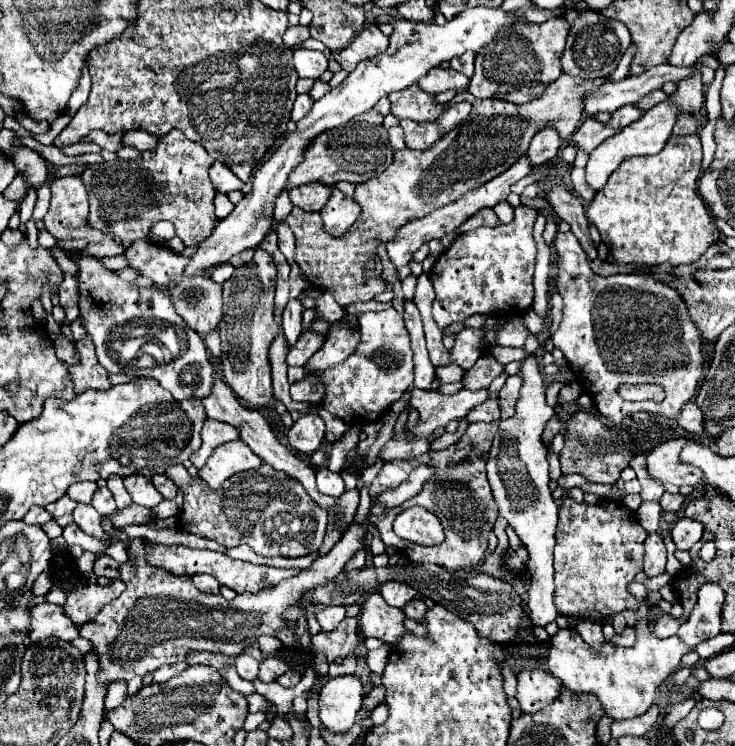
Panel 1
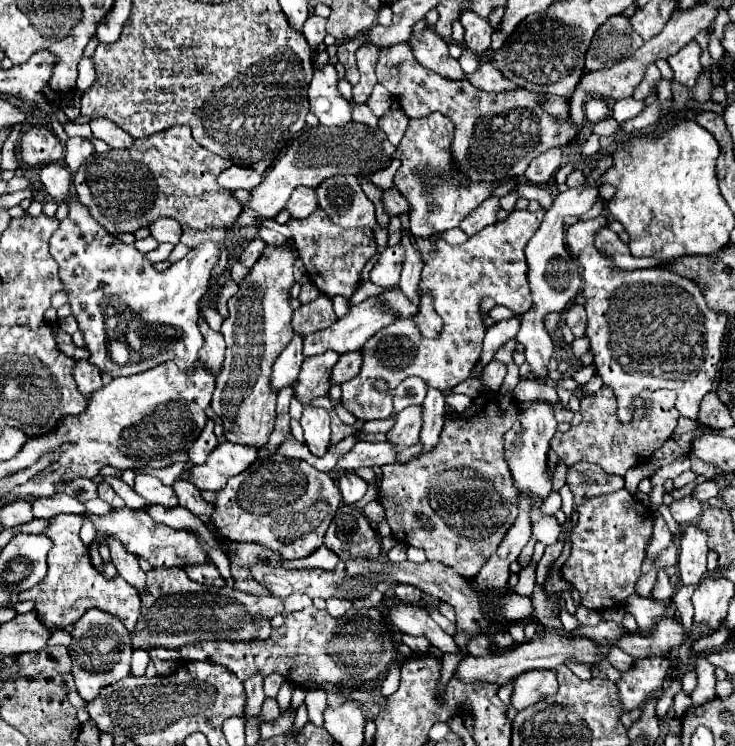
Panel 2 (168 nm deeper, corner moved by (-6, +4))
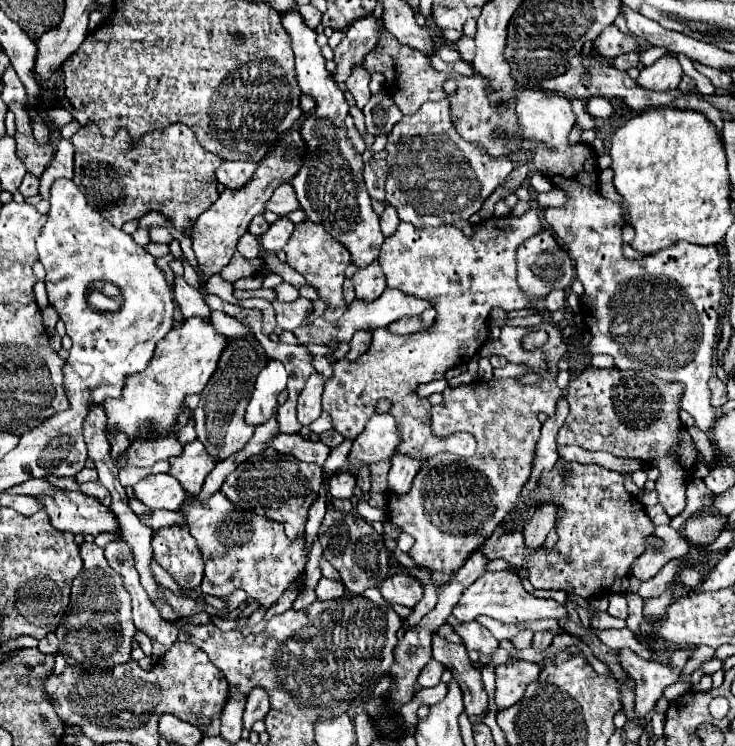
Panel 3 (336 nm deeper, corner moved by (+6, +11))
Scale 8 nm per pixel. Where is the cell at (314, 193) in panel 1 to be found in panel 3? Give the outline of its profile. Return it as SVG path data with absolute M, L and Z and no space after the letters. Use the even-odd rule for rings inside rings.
M282 184L276 188L276 192L272 194L272 198L268 200L266 204L266 210L272 210L274 214L282 216L282 214L288 214L288 212L294 212L298 210L300 204L296 200L296 192L292 188L292 184Z

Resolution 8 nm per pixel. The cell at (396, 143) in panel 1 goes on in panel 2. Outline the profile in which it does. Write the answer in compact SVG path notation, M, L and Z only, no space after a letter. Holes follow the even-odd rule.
M392 107L392 109L388 109L380 117L380 129L386 133L386 137L388 137L390 143L398 145L400 139L402 139L402 135L404 135L404 131L406 131L406 127L408 127L408 121L410 119L408 119L408 115L402 109Z

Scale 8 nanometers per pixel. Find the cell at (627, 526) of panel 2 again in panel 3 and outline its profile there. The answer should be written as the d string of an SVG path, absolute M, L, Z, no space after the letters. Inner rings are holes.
M562 460L556 462L556 468L552 468L552 472L548 476L544 476L544 484L540 486L540 492L536 492L536 506L540 502L554 502L556 506L562 506L566 510L564 518L558 522L558 542L552 550L534 550L530 552L524 546L524 538L520 532L510 532L504 534L500 530L496 530L484 544L484 554L488 554L488 560L496 560L496 558L504 558L508 564L520 568L526 566L530 570L530 582L534 588L542 588L542 590L562 590L580 598L592 598L600 592L608 592L612 588L612 584L624 576L630 574L630 566L634 562L634 558L638 558L644 552L644 542L646 538L654 532L654 524L650 522L646 510L642 508L642 504L630 496L624 490L624 478L620 476L620 472L612 472L606 470L602 466L594 466L594 464L574 464L568 462L566 466L570 470L570 480L562 482L560 470L562 470Z

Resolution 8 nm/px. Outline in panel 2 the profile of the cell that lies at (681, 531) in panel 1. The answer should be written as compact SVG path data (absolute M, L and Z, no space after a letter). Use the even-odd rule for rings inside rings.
M688 525L680 535L680 557L678 573L684 585L694 585L706 573L706 553L708 553L708 535Z

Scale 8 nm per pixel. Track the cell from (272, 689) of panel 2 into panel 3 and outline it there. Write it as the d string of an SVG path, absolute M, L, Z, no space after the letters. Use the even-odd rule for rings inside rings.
M252 688L244 710L244 726L250 730L256 720L262 720L270 710L270 696L264 688Z

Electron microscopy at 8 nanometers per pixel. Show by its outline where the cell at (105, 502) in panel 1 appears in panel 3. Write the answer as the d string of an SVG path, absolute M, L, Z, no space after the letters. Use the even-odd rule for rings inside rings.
M100 480L84 482L84 484L80 486L80 490L82 490L86 496L94 496L94 498L98 498L104 506L110 506L110 492L106 490L106 486L104 486Z

